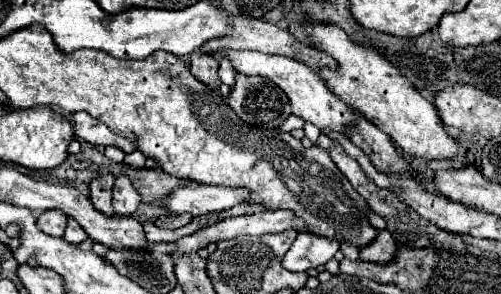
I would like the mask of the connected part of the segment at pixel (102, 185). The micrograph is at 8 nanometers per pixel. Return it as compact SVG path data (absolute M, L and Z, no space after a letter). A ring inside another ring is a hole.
M102 175L100 179L90 183L90 201L92 201L94 209L100 211L102 215L108 215L108 217L114 215L112 187L114 187L114 177L112 175Z

